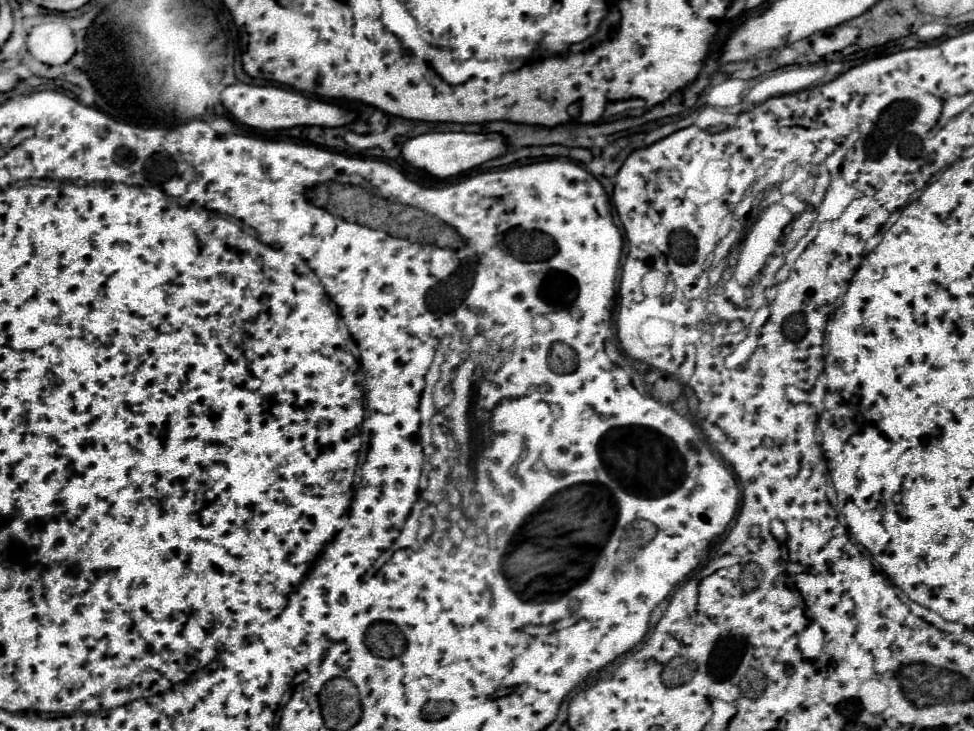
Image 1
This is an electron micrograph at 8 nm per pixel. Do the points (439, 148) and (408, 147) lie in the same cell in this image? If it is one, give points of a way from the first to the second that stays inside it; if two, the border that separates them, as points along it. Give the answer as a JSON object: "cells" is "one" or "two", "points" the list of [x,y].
{"cells":"one","points":[[423,145]]}

